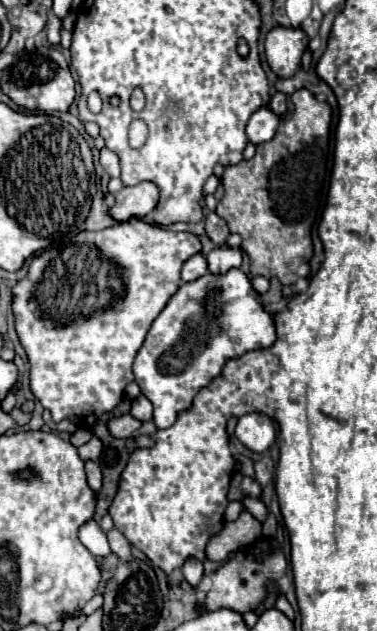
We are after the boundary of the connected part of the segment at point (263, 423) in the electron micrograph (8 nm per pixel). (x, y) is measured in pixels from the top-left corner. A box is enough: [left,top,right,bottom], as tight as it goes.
[236,413,274,453]

